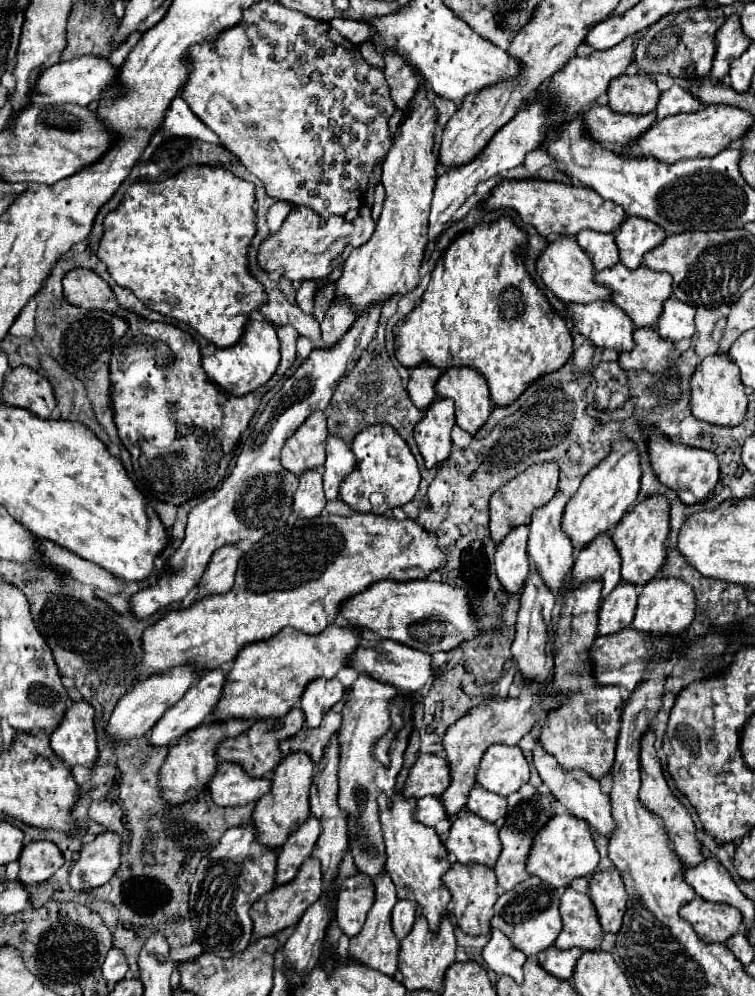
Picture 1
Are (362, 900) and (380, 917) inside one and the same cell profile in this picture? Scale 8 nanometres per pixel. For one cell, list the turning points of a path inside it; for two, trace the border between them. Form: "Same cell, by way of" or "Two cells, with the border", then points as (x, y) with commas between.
Two cells, with the border (350, 938), (357, 936), (362, 931), (368, 912), (370, 911), (370, 908), (372, 908), (372, 906), (374, 905), (375, 884), (373, 879)

